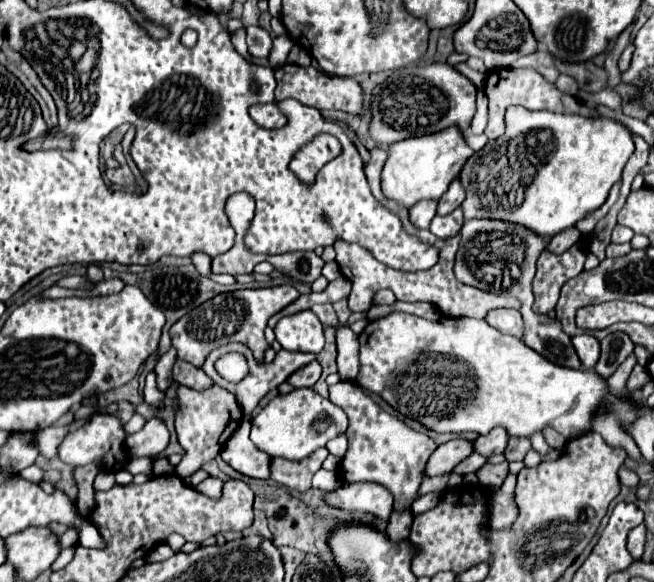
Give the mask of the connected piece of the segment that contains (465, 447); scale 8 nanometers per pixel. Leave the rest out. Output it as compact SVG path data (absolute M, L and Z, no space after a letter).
M456 438L438 446L438 450L428 460L428 476L452 472L452 468L460 464L464 458L468 458L472 452L474 452L474 442L466 438Z

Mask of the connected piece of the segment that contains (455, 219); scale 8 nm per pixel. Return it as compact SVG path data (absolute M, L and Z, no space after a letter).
M456 208L448 216L434 216L434 220L430 224L430 232L436 234L438 238L450 238L450 236L456 236L460 232L462 222L464 222L462 208Z

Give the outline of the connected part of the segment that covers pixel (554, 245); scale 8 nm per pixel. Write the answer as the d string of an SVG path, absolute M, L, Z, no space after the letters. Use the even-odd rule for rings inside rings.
M566 228L564 232L558 232L558 234L552 238L552 242L548 244L548 250L560 254L560 252L568 250L578 238L580 238L580 232L578 232L576 228Z

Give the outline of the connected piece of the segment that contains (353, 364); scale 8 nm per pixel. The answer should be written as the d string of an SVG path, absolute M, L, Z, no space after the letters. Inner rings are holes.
M348 326L338 328L336 342L338 342L338 374L342 376L342 380L356 380L360 368L358 336Z

